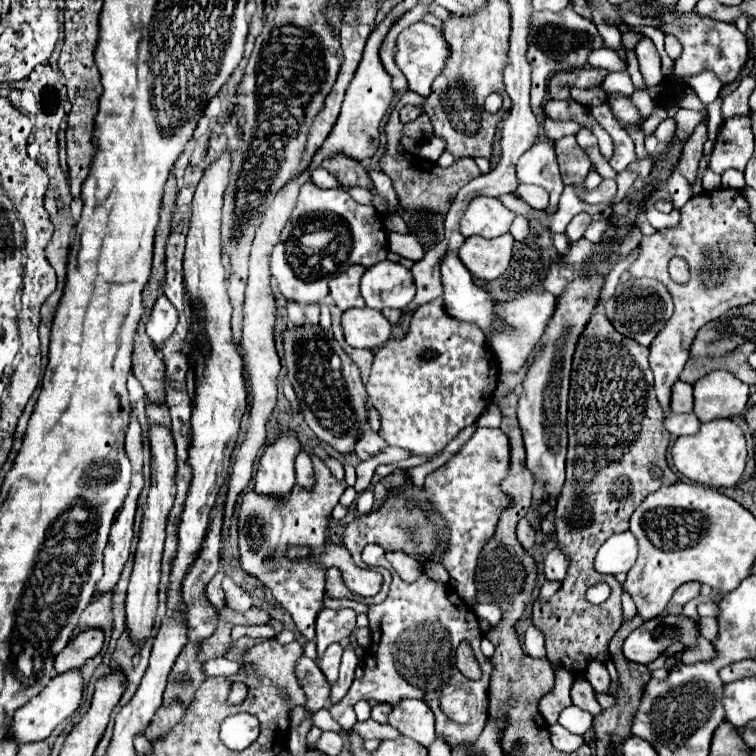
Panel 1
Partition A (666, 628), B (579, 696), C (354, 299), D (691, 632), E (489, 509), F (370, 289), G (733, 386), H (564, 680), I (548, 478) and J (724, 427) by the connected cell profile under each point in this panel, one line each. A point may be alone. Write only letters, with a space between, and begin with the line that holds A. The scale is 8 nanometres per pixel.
A D
B
C
E
F
G
H
I
J

